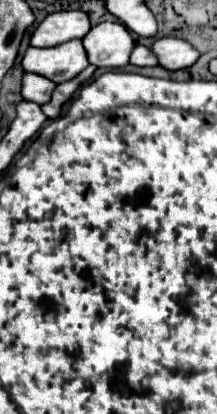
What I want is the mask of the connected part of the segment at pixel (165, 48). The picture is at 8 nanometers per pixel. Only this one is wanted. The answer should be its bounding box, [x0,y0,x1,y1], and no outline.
[151,38,199,72]

